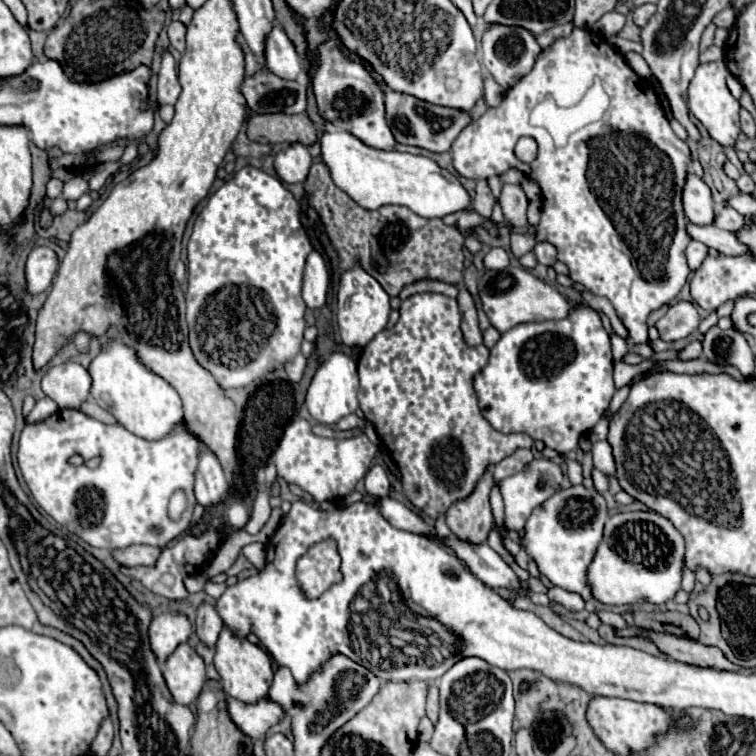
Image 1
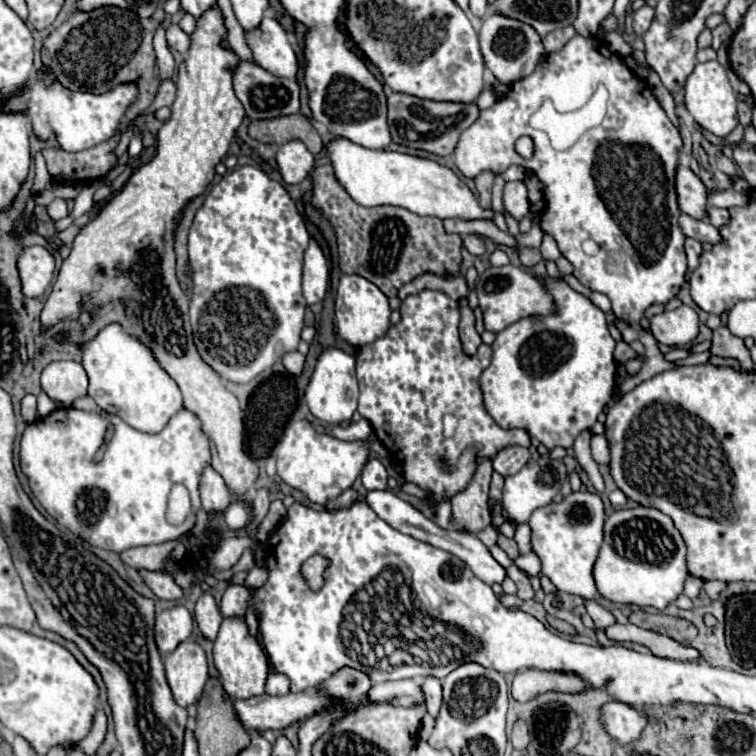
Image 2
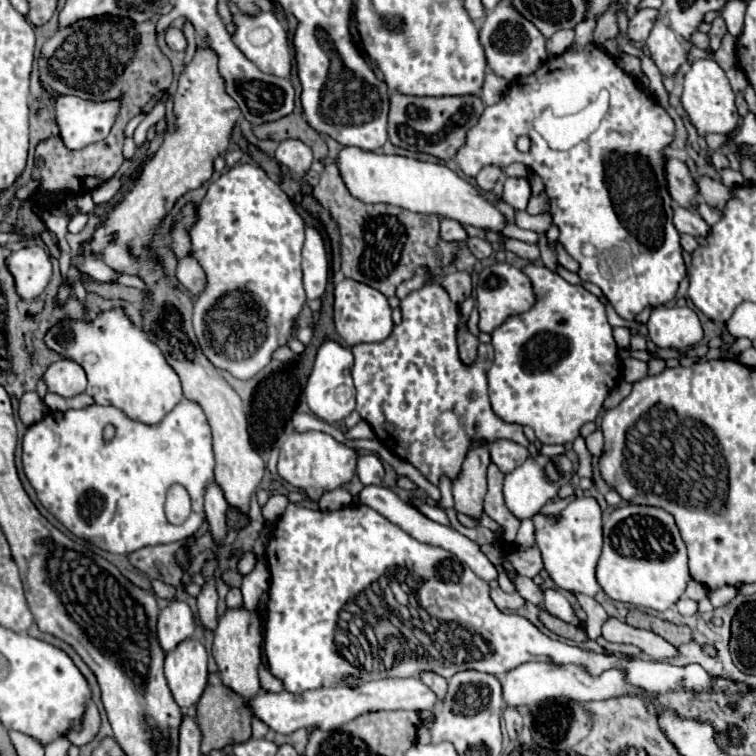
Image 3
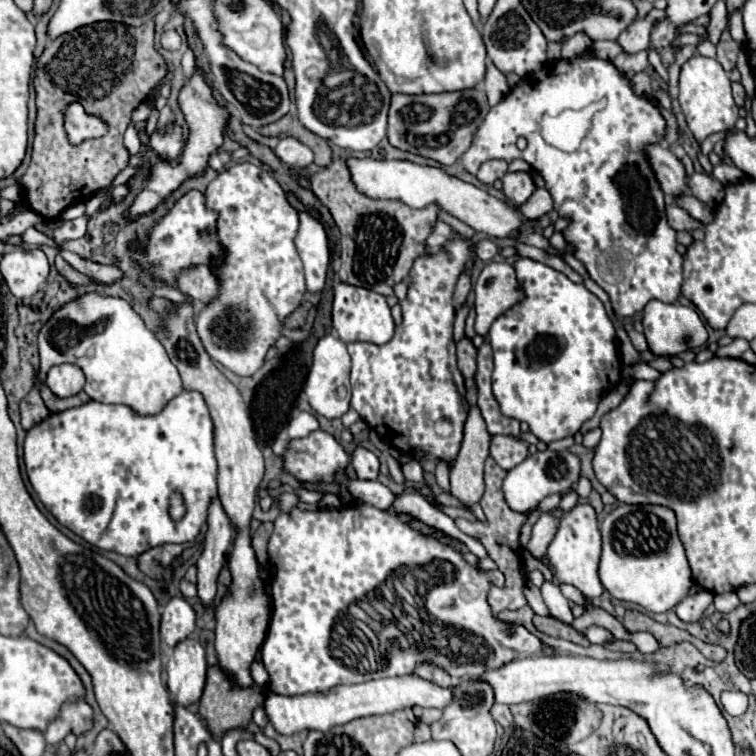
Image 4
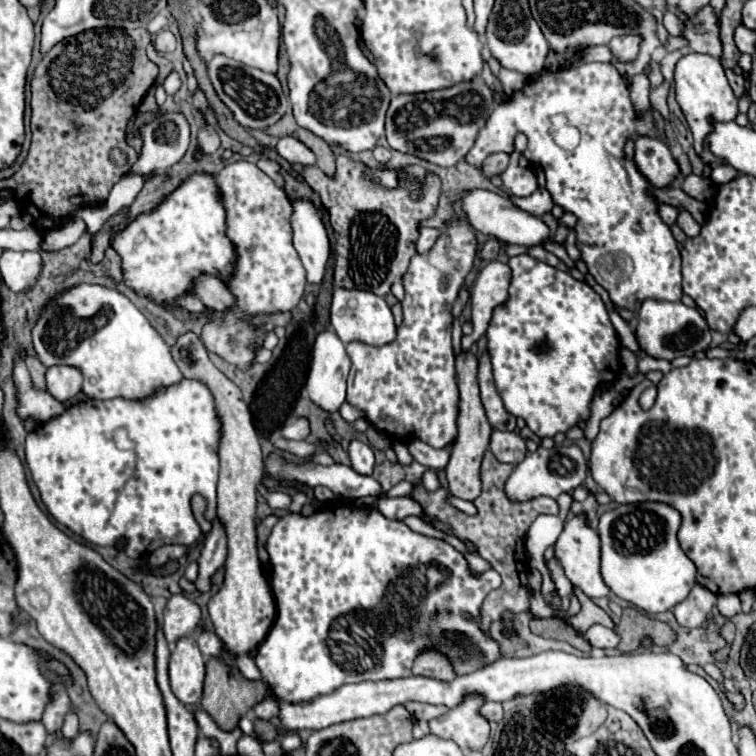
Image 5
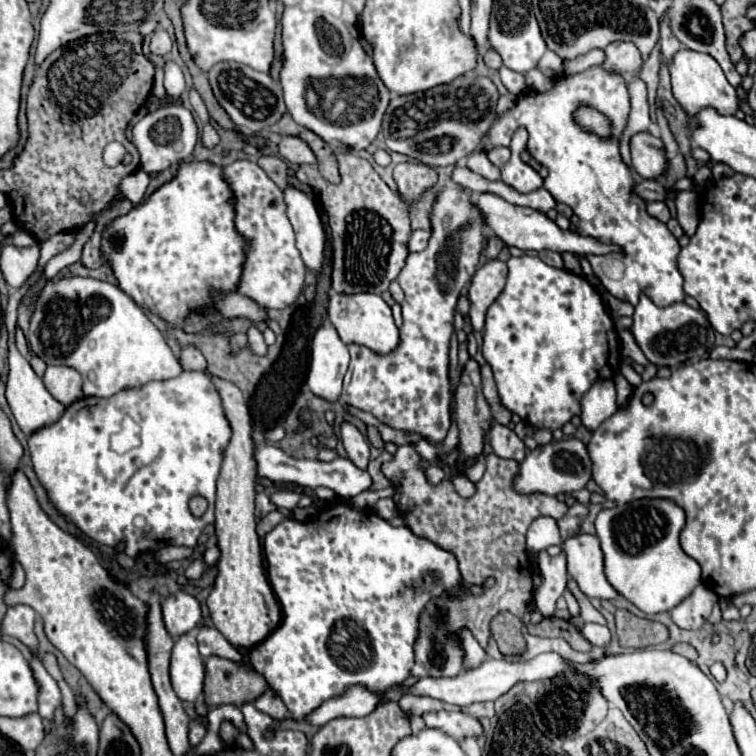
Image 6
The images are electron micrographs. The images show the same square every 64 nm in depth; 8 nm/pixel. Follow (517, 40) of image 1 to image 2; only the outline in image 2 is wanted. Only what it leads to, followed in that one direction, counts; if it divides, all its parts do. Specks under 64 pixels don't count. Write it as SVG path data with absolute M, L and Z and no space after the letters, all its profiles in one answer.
M500 12L488 14L478 34L480 34L480 50L484 54L486 68L490 68L492 74L502 84L512 84L512 82L518 82L520 78L530 76L536 70L536 66L546 58L546 50L542 46L538 32L530 24L508 18Z

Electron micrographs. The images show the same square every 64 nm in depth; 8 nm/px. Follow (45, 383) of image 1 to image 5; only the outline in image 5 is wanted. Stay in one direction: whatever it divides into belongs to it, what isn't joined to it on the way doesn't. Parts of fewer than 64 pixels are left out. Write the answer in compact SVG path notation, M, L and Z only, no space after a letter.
M50 366L46 370L46 388L60 402L72 400L82 390L82 374L72 366Z

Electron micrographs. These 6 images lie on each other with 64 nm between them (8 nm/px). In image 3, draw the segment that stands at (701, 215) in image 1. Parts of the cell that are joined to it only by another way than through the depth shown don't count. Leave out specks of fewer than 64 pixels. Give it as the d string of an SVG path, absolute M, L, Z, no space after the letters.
M666 156L664 166L666 166L666 184L672 200L676 200L680 206L686 206L688 210L694 210L698 186L692 174L688 172L686 164L672 156Z

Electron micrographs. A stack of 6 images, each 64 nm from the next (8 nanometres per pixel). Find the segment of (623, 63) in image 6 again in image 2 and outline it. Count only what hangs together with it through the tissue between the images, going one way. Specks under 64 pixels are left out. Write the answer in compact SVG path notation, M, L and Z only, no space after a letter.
M642 6L640 10L636 10L636 12L632 14L632 18L634 18L634 22L632 22L632 30L634 30L634 34L636 34L636 36L644 36L646 30L650 28L652 20L654 20L654 8L650 8L650 6Z

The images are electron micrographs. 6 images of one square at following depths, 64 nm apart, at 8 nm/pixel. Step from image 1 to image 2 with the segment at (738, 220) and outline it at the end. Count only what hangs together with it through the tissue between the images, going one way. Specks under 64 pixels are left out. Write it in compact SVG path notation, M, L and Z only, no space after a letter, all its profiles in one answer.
M706 208L706 216L708 216L708 222L712 224L712 226L724 226L726 222L728 222L728 210L724 210L724 208Z

